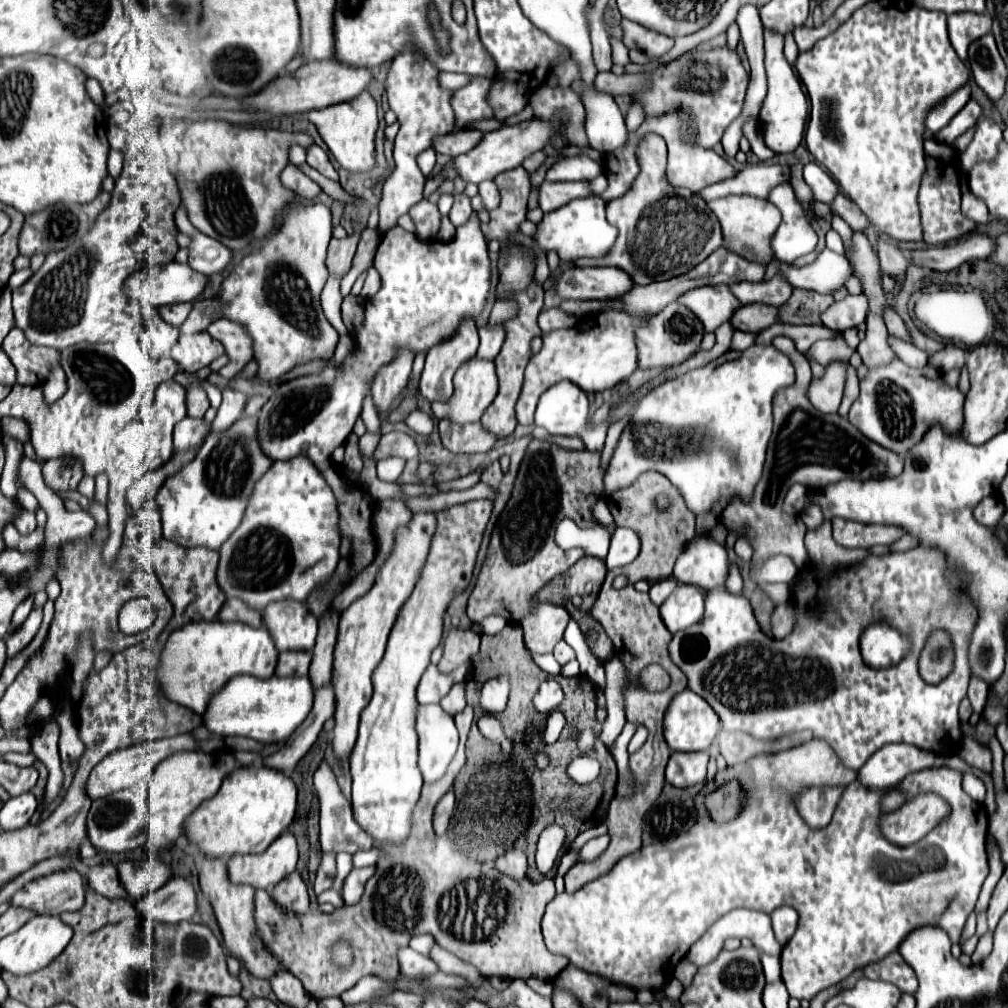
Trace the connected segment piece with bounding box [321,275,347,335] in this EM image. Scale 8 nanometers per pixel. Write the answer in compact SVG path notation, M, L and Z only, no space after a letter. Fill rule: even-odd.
M330 275L327 279L327 285L321 293L321 307L329 319L329 323L343 335L347 333L347 327L343 325L343 319L341 319L341 301L343 301L343 295L339 291L339 283L341 283L341 277L339 275Z

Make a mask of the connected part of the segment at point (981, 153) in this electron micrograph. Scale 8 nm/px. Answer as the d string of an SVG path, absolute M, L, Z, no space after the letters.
M981 117L977 123L977 133L975 133L973 141L961 153L963 169L969 171L979 161L993 161L1001 141L1003 141L1001 129L989 117Z

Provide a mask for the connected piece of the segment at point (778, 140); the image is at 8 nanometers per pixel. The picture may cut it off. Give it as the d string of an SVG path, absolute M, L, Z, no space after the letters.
M763 29L763 37L765 37L765 69L767 69L769 91L767 91L767 97L763 99L763 107L759 113L761 133L765 139L765 145L771 151L793 153L799 147L805 133L805 121L809 115L807 97L803 93L799 77L795 75L793 67L787 63L783 55L783 35L773 29Z

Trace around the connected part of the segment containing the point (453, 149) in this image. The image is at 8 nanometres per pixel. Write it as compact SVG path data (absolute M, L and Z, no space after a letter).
M459 129L459 131L451 131L445 135L437 135L433 139L433 149L449 155L449 157L457 157L461 153L467 153L469 149L473 149L479 141L481 141L483 133L477 129Z

